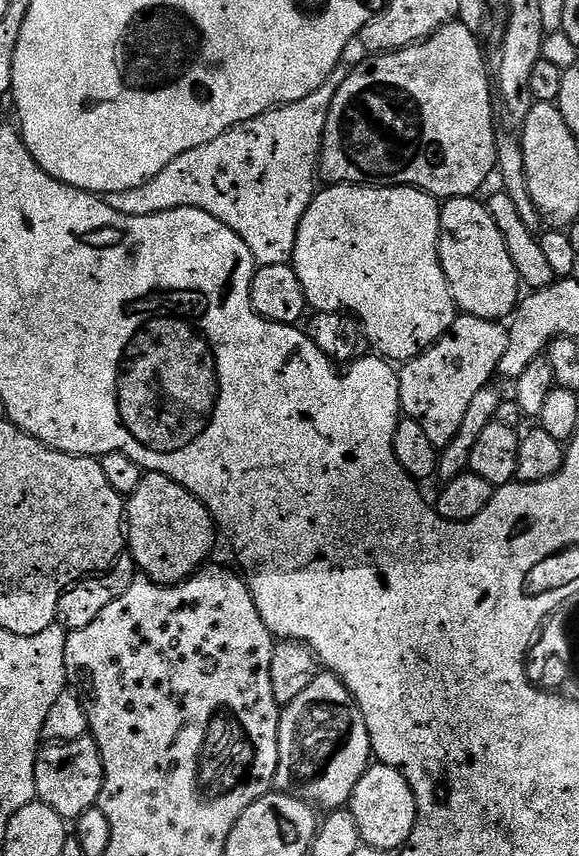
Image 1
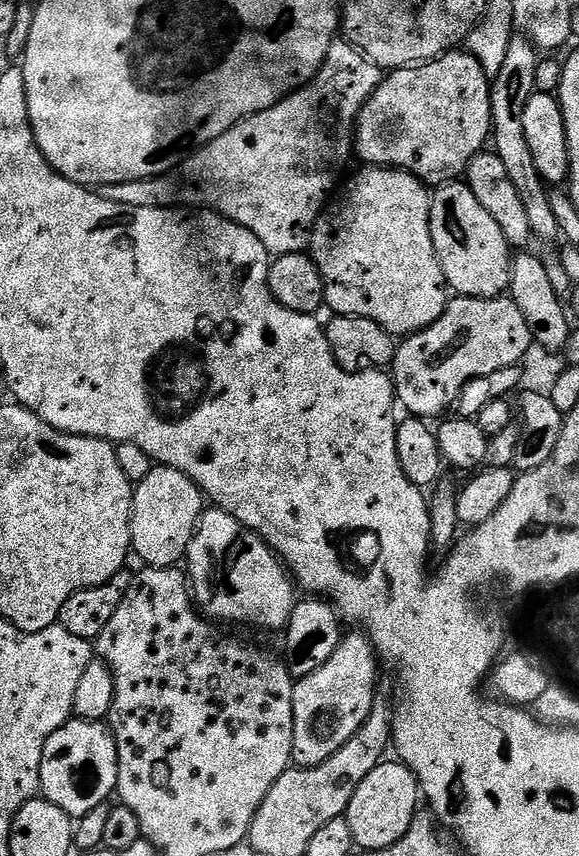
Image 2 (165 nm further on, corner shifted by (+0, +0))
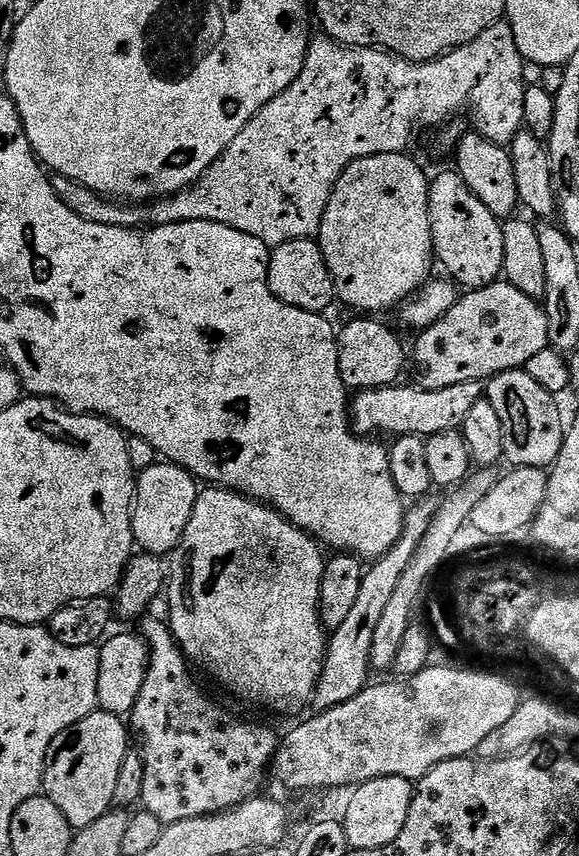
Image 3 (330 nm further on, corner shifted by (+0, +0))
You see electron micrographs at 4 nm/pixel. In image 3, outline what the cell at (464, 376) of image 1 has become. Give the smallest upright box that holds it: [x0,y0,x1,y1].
[410,282,549,390]

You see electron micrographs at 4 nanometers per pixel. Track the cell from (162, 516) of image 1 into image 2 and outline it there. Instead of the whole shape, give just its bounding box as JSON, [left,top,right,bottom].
[132,467,206,568]

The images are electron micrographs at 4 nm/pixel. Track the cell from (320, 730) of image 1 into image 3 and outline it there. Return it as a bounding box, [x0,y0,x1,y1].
[314,498,437,709]

